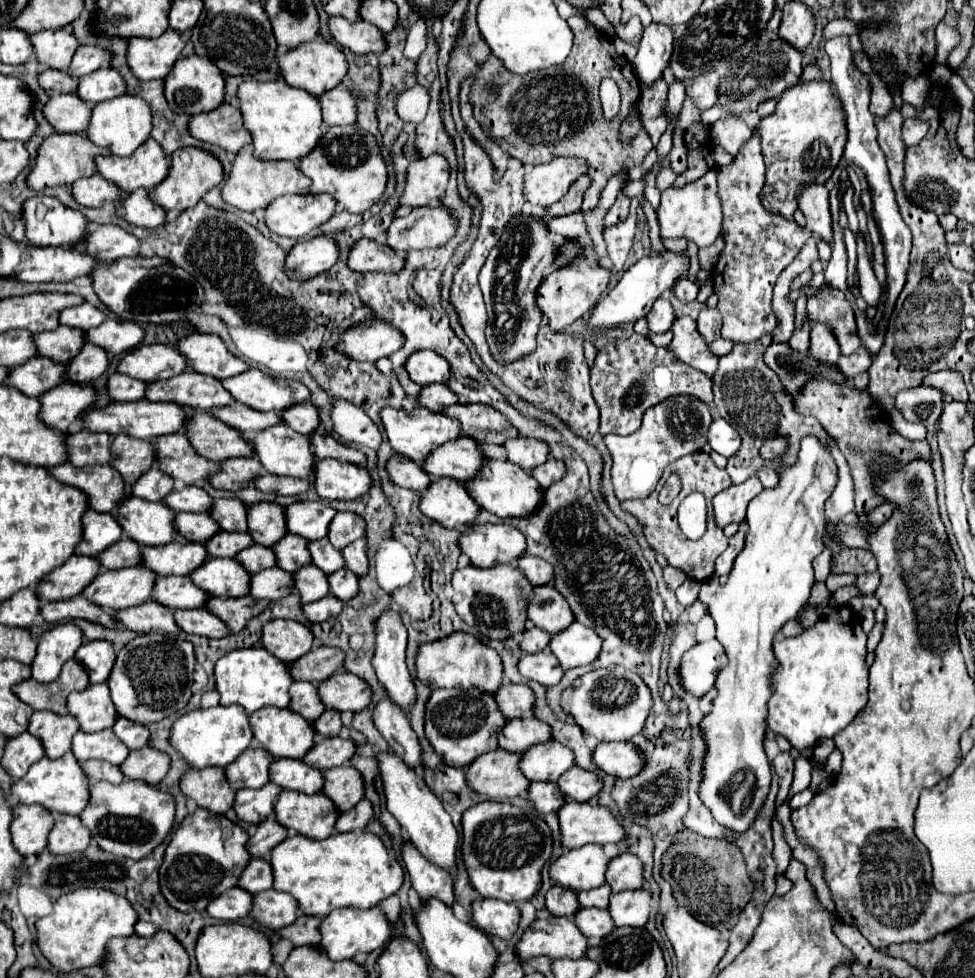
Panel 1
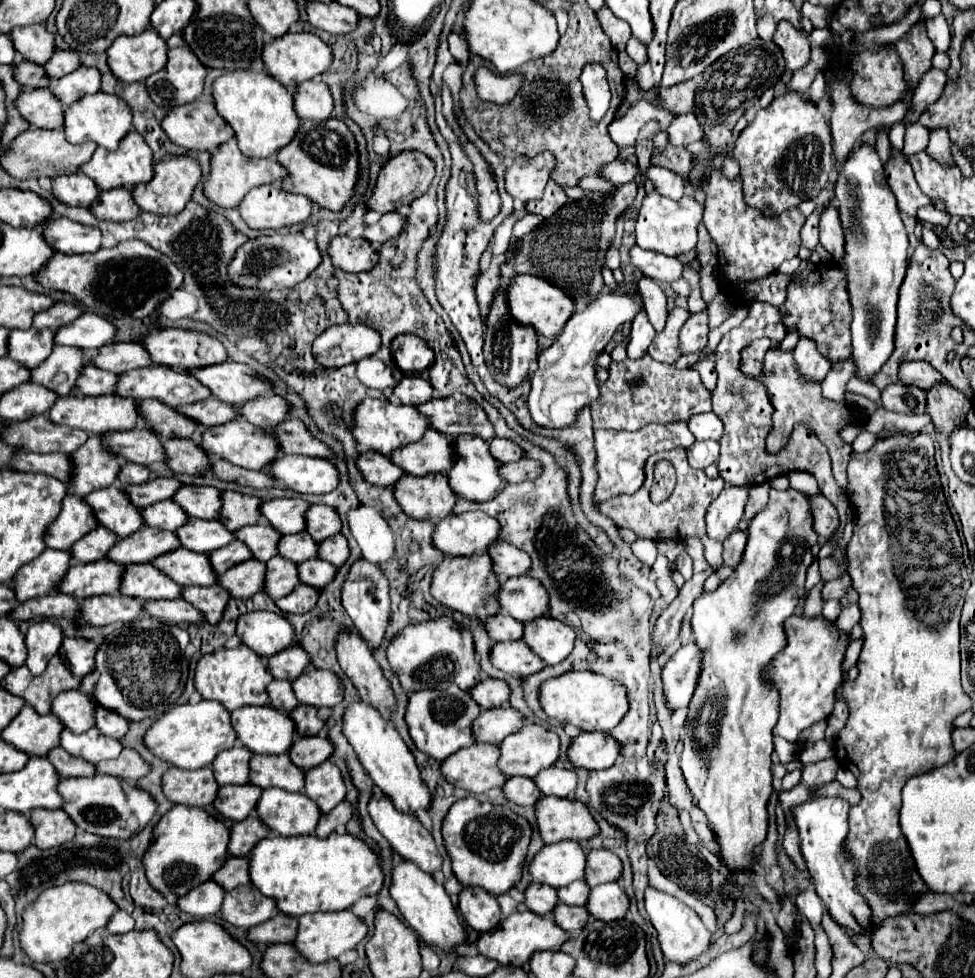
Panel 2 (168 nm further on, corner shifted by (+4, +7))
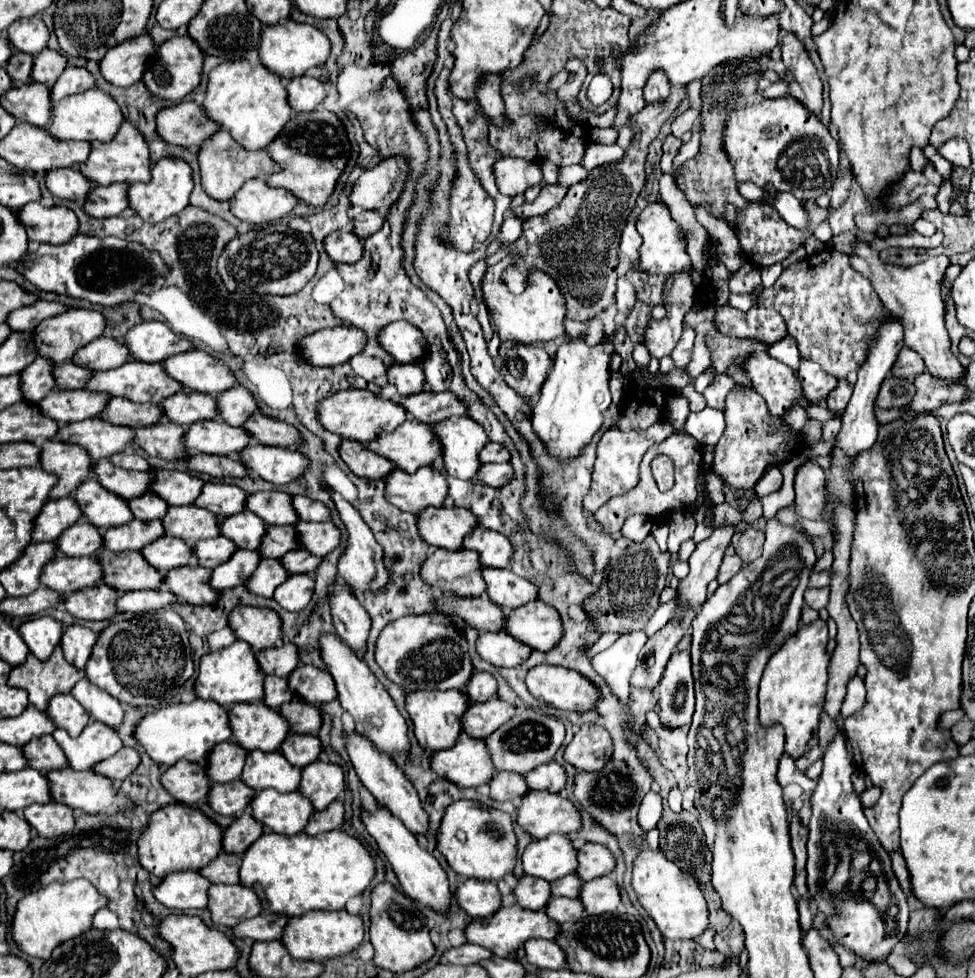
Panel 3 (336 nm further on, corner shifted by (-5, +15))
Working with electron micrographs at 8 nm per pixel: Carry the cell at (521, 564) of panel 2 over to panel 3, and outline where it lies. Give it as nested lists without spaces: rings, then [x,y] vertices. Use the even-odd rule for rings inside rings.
[[[477,526],[463,538],[463,548],[465,550],[475,550],[479,554],[481,566],[489,568],[507,568],[509,560],[513,556],[513,546],[509,540],[489,528]]]

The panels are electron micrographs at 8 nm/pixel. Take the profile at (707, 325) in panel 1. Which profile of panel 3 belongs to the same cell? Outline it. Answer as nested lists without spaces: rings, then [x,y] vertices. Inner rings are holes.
[[[685,328],[679,344],[675,346],[675,352],[671,352],[671,358],[677,368],[685,368],[691,360],[691,350],[693,350],[693,340],[695,340],[695,330]]]

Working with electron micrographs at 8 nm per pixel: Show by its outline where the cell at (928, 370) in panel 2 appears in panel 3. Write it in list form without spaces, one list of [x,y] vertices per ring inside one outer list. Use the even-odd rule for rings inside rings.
[[[903,346],[901,352],[897,354],[897,360],[891,368],[889,374],[897,376],[897,378],[907,378],[907,380],[913,380],[919,372],[925,370],[925,364],[923,364],[923,358],[917,354],[917,352],[911,352],[911,348]]]

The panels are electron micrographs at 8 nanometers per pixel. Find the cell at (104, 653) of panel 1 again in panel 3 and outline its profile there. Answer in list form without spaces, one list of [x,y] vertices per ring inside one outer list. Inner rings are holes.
[[[67,626],[61,636],[61,650],[65,654],[65,660],[73,664],[77,670],[83,670],[89,656],[91,648],[97,640],[97,634],[91,632],[85,626]]]

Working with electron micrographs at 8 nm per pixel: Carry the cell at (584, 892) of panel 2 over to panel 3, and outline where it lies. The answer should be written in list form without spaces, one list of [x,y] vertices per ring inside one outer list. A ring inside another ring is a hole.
[[[569,874],[569,876],[563,876],[559,880],[553,880],[551,882],[551,896],[567,896],[567,898],[577,898],[579,896],[579,876],[575,874]]]

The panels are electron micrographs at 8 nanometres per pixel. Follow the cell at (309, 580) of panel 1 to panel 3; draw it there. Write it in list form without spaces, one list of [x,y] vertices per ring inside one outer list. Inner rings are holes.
[[[261,560],[257,570],[251,574],[251,578],[245,582],[249,592],[255,592],[257,596],[271,598],[273,590],[287,578],[287,572],[283,572],[283,566],[279,560]]]

